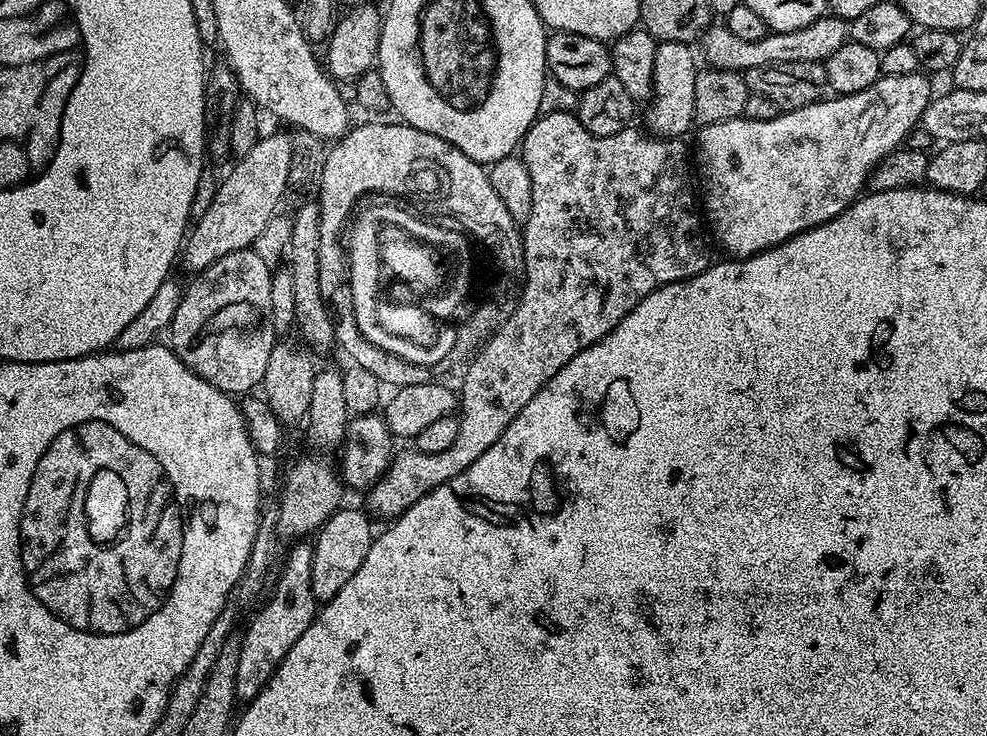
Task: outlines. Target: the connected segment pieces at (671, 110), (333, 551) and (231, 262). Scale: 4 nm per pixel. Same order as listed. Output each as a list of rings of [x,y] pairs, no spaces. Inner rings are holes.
[[[670,42],[657,43],[654,54],[654,78],[651,100],[647,101],[643,127],[656,138],[680,138],[694,124],[694,82],[698,65],[692,57],[693,49],[687,44]]]
[[[341,506],[335,514],[315,533],[312,544],[312,565],[310,566],[310,586],[314,590],[314,598],[318,602],[327,602],[354,578],[358,566],[362,566],[362,558],[370,550],[374,539],[373,521],[367,511],[359,512],[356,508]]]
[[[243,248],[234,254],[226,254],[226,258],[218,258],[218,262],[193,279],[196,281],[192,285],[184,288],[184,296],[172,319],[170,347],[195,376],[210,382],[210,386],[229,394],[248,394],[262,384],[270,352],[278,341],[270,310],[272,274],[273,269],[258,258],[255,250]]]

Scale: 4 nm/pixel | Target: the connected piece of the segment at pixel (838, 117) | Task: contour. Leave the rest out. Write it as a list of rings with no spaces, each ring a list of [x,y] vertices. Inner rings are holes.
[[[917,70],[914,74],[902,74],[901,76],[890,76],[881,78],[874,82],[874,86],[866,86],[866,90],[858,90],[858,94],[849,96],[836,96],[835,98],[825,98],[817,100],[815,104],[807,104],[801,108],[795,108],[793,112],[781,111],[780,115],[758,122],[757,120],[727,120],[721,124],[706,124],[699,130],[700,137],[696,140],[694,156],[700,159],[698,164],[698,184],[704,187],[702,192],[702,212],[706,217],[706,224],[712,227],[712,232],[716,235],[716,240],[725,248],[727,255],[732,258],[743,258],[745,256],[756,256],[759,252],[764,252],[768,248],[778,246],[786,242],[792,236],[800,232],[805,232],[811,228],[816,228],[820,224],[825,224],[827,220],[832,220],[842,210],[846,210],[856,200],[859,200],[865,191],[868,183],[868,175],[886,158],[891,152],[895,152],[912,135],[914,129],[921,123],[923,111],[926,110],[934,97],[932,84],[929,77],[923,71]]]

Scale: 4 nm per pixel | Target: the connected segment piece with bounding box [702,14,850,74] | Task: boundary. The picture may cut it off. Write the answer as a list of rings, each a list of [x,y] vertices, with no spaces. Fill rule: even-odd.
[[[831,14],[820,16],[810,26],[802,26],[802,30],[790,30],[789,32],[769,31],[768,35],[758,38],[758,42],[746,42],[736,35],[730,34],[727,26],[710,26],[702,37],[704,44],[704,56],[707,63],[713,68],[722,70],[734,70],[741,74],[754,70],[758,66],[770,66],[782,62],[810,62],[818,64],[830,58],[838,46],[849,43],[850,24],[847,20]]]

